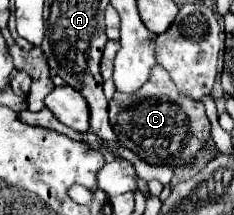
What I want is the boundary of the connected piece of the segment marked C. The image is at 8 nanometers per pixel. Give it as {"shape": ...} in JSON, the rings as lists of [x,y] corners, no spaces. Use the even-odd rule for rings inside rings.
{"shape":[[[155,65],[151,71],[149,81],[133,95],[115,95],[113,101],[109,101],[109,119],[111,119],[111,127],[117,135],[117,139],[131,151],[135,151],[143,161],[151,163],[151,165],[187,165],[191,163],[191,159],[197,155],[197,151],[205,145],[211,125],[209,119],[205,115],[205,105],[201,101],[191,101],[187,97],[183,97],[175,83],[171,81],[169,73],[161,67]]]}

